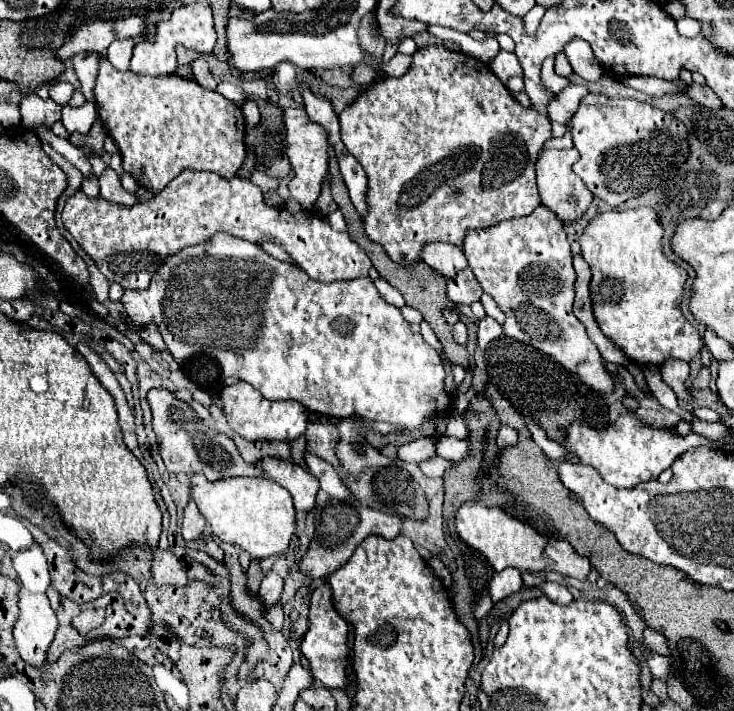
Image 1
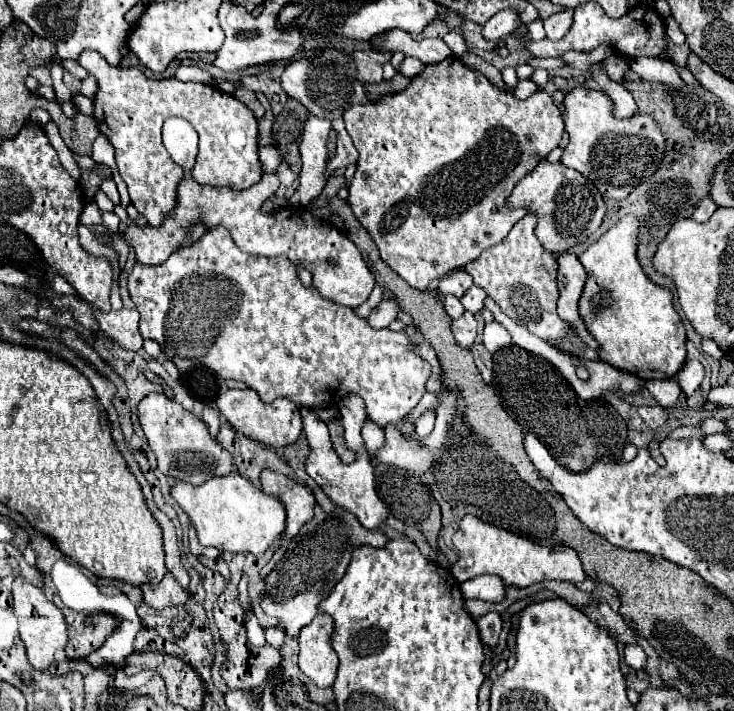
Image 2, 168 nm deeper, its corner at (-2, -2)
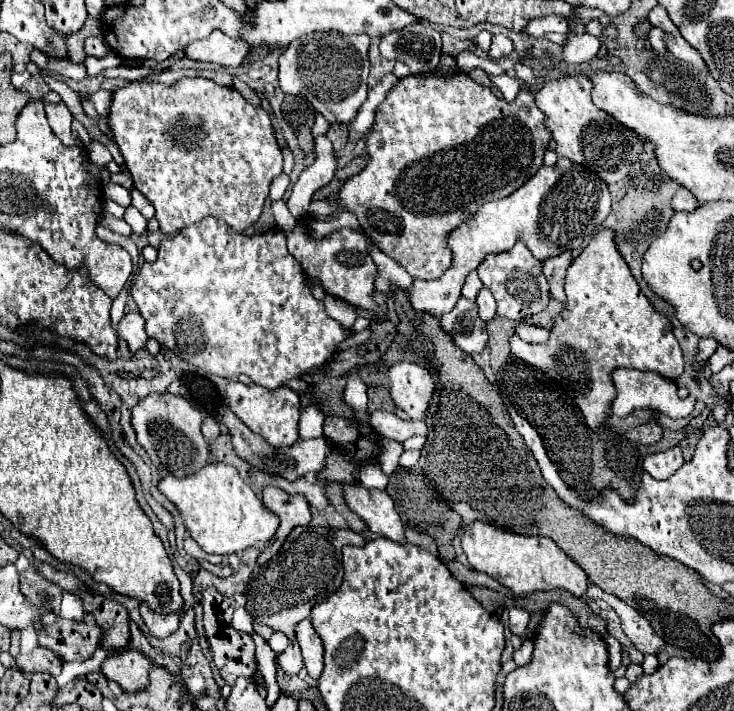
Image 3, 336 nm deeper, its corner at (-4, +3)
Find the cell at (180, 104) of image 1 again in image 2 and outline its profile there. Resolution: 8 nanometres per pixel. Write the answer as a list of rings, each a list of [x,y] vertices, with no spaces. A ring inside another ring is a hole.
[[[96,51],[82,53],[84,67],[98,81],[94,97],[94,117],[98,129],[116,149],[118,173],[128,185],[130,201],[148,225],[162,225],[166,211],[174,207],[176,185],[184,169],[174,163],[162,143],[162,123],[166,117],[184,117],[200,135],[200,149],[192,167],[192,177],[202,185],[230,185],[246,189],[260,181],[262,165],[258,161],[258,125],[252,111],[236,97],[220,93],[202,83],[182,83],[170,79],[150,79],[140,69],[112,67]]]

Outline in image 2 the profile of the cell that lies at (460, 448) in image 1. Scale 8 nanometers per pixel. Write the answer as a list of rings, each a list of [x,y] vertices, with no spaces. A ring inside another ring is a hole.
[[[430,411],[430,413],[424,413],[424,415],[416,421],[416,435],[418,435],[420,439],[424,439],[424,437],[428,437],[428,435],[432,433],[434,417],[436,417],[436,413]]]

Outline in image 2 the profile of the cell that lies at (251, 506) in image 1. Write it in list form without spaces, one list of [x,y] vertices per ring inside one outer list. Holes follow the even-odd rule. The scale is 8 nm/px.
[[[240,473],[212,477],[202,485],[176,483],[170,493],[176,503],[188,513],[192,525],[196,527],[200,543],[218,547],[220,551],[264,555],[264,551],[286,529],[286,509],[282,509],[282,501],[278,501],[278,497],[262,493],[260,487],[246,481],[246,477],[242,477]]]

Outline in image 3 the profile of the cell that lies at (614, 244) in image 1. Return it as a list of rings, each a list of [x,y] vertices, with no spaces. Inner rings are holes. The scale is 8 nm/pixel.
[[[600,230],[590,244],[582,250],[582,254],[570,264],[566,270],[566,304],[562,306],[560,314],[554,316],[554,326],[550,328],[550,338],[546,344],[530,344],[518,336],[510,338],[510,348],[516,358],[542,370],[552,382],[560,384],[566,394],[570,394],[584,414],[586,422],[598,432],[606,418],[612,412],[612,400],[616,398],[616,388],[612,384],[612,370],[616,368],[634,368],[640,372],[658,372],[664,378],[678,380],[684,372],[684,360],[678,340],[672,334],[672,326],[664,314],[658,314],[646,296],[642,296],[636,280],[630,274],[630,268],[624,260],[620,260],[620,252],[614,244],[612,230]]]

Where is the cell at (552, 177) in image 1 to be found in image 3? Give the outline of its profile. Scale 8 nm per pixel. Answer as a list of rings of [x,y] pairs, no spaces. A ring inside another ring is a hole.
[[[558,158],[558,162],[554,166],[542,166],[512,196],[482,204],[480,212],[476,212],[476,216],[472,216],[472,220],[468,220],[468,224],[462,224],[460,228],[456,228],[456,232],[452,232],[452,236],[448,236],[448,248],[452,250],[450,268],[438,280],[414,280],[414,284],[408,292],[410,306],[414,312],[426,312],[432,316],[442,316],[454,308],[456,300],[460,298],[460,290],[462,290],[462,284],[464,284],[468,272],[476,270],[480,266],[480,260],[484,260],[484,256],[496,254],[496,252],[506,252],[508,248],[512,248],[512,244],[516,244],[516,240],[520,240],[528,246],[528,250],[536,256],[536,260],[554,258],[560,252],[578,248],[592,234],[592,230],[602,224],[602,220],[608,214],[610,214],[608,184],[604,184],[604,180],[600,180],[600,176],[596,176],[588,168],[584,168],[580,164],[574,166],[566,158]]]

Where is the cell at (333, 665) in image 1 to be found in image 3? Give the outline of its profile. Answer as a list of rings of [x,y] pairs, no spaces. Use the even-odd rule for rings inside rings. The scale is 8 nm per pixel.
[[[302,620],[298,626],[296,626],[296,640],[298,640],[298,646],[302,650],[302,656],[304,656],[304,666],[308,670],[308,674],[318,680],[320,674],[322,674],[322,640],[320,636],[316,634],[316,630],[312,628],[310,620]]]

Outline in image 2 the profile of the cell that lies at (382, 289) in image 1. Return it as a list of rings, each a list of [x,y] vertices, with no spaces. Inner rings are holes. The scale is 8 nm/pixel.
[[[384,297],[378,307],[374,311],[370,311],[368,315],[368,323],[374,327],[374,329],[384,329],[388,327],[392,321],[398,319],[398,313],[400,313],[400,305],[398,301],[394,301],[392,297]]]

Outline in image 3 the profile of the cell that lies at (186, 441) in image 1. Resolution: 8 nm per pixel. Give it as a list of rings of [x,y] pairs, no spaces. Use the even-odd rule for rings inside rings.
[[[150,394],[132,408],[132,428],[138,444],[146,450],[152,464],[162,472],[176,478],[194,474],[210,462],[208,442],[202,432],[202,414],[182,396],[176,394]]]

